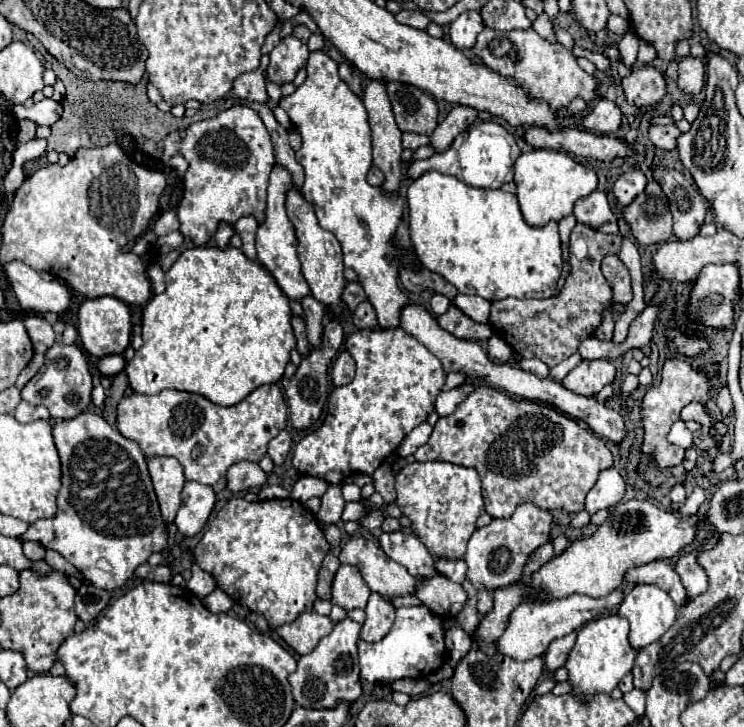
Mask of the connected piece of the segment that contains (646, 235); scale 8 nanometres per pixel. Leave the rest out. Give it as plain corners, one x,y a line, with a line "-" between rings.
649,181
645,191
623,209
623,219
641,245
663,243
673,235
669,201
657,181

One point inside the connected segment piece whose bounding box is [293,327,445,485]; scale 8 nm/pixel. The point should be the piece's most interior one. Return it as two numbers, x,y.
397,380

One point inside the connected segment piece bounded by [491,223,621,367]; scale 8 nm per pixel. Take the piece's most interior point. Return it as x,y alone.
551,329

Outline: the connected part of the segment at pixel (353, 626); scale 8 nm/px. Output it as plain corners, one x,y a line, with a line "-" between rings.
351,617
337,621
333,631
319,641
319,645
299,659
297,671
289,675
289,683
293,685
293,697
297,705
307,709
329,709
335,707
339,699
357,701
361,695
359,681
359,663
357,663
357,641
359,641
361,625

